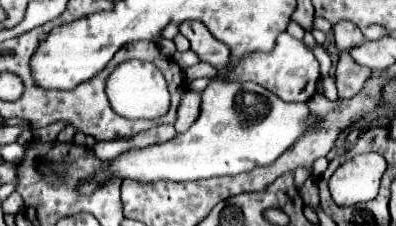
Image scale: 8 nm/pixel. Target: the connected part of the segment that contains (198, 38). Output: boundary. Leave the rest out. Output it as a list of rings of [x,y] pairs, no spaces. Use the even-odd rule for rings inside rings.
[[[188,20],[186,24],[180,24],[180,32],[190,40],[190,50],[194,50],[200,60],[216,66],[218,70],[226,66],[230,50],[226,48],[226,44],[216,40],[202,22]]]

